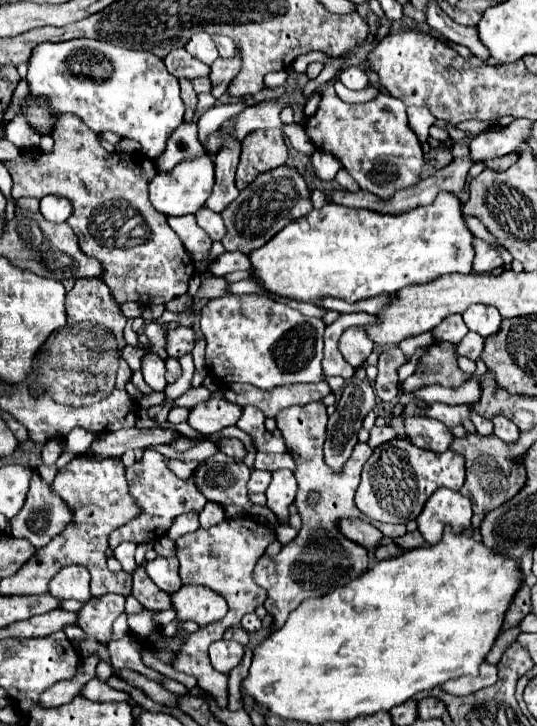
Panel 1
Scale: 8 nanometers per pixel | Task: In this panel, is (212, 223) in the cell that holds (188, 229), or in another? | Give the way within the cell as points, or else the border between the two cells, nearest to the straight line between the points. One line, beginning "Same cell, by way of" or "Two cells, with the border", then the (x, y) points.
Two cells, with the border (195, 215), (197, 223), (206, 231), (206, 234), (208, 234), (208, 236), (210, 236), (210, 238), (213, 241)

